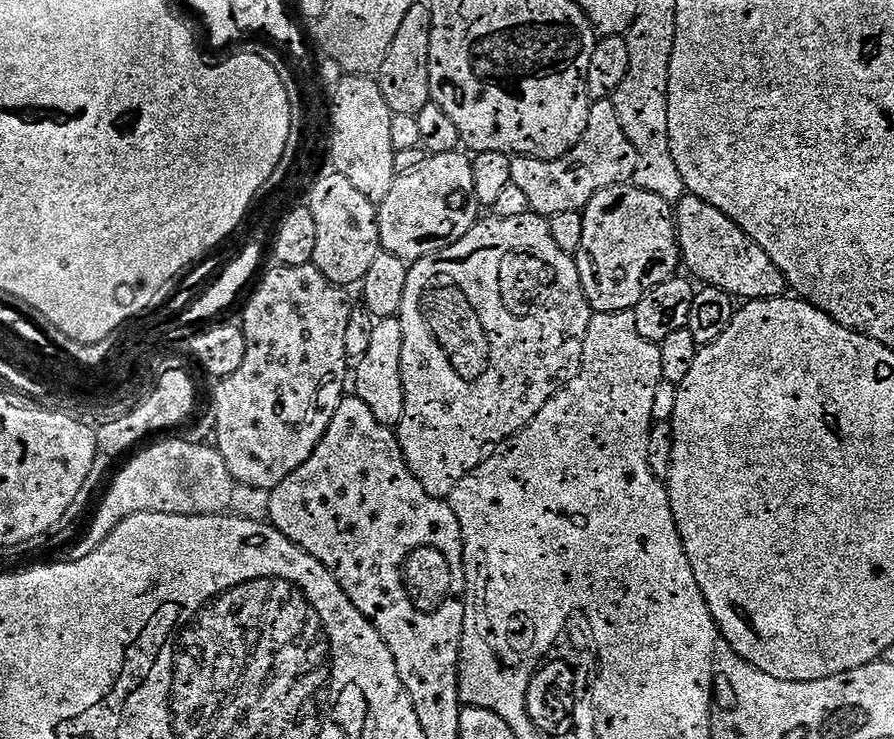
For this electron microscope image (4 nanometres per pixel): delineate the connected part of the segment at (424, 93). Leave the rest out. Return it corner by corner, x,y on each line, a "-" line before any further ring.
414,2
410,10
406,10
406,18
402,18
402,26
398,26
398,34
394,34
394,42
390,42
390,50
378,73
382,98
386,98
386,106
390,106
392,113
416,116
418,110
422,110
422,106
426,106
432,99
430,94
431,29
431,7
427,3

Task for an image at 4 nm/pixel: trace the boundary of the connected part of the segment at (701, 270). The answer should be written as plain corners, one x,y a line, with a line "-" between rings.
685,194
675,201
676,240
680,244
680,258
683,267
689,268
701,285
720,288
733,298
741,301
772,300
785,295
786,285
782,270
766,258
766,250
758,246
722,210
714,210
702,198

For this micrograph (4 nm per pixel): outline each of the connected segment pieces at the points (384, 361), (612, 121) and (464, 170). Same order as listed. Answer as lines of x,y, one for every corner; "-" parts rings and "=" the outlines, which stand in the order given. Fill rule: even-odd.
397,317
376,320
374,334
370,334
370,346
355,365
354,380
355,376
354,395
370,406
374,418
390,429
399,426
402,410
406,410
406,398
402,390
402,326
=
608,99
600,100
600,108
588,110
588,128
582,138
565,156
557,160
535,160
533,156
517,156
512,161
512,184
526,194
529,209
542,217
566,214
566,210
583,212
598,194
607,188
631,181
638,166
638,150
630,146
622,122
618,122
618,110
608,108
=
463,151
428,156
412,172
397,175
390,194
378,205
380,221
380,246
383,251
402,258
405,262
421,260
431,252
450,246
453,240
460,240
472,227
469,224
454,224
460,216
446,212
446,196
458,188
468,190
474,180
471,159
-
450,186
452,190
444,190

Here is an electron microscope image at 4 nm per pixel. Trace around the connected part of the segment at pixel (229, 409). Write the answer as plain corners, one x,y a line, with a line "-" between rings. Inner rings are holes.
313,263
293,268
272,266
262,276
244,308
246,356
234,374
217,383
220,385
212,396
212,420
216,423
214,446
222,454
233,481
271,490
314,454
334,410
346,395
344,379
349,379
350,361
344,335
353,305
348,304
344,293
347,291
341,285
331,284

